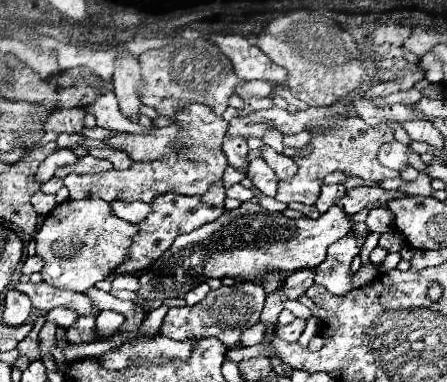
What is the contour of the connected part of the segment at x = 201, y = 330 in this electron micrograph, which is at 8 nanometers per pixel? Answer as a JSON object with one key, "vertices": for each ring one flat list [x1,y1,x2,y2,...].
{"vertices":[[241,282,235,286,221,286,219,290,209,290,209,294,195,306,169,308,167,316,163,318,159,334,171,340,179,340,179,342,211,336,223,342,227,348,233,348,241,344,241,334,259,322,263,302,265,302,265,290,259,284]]}

